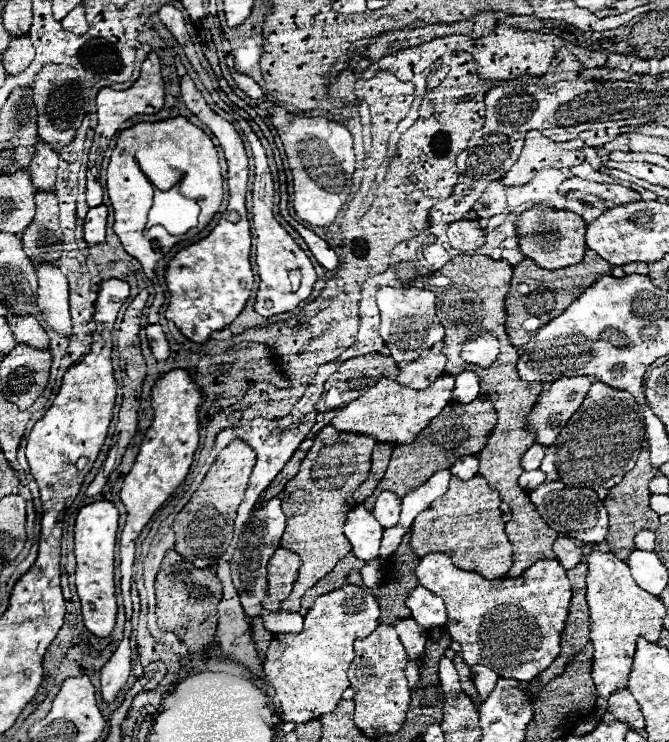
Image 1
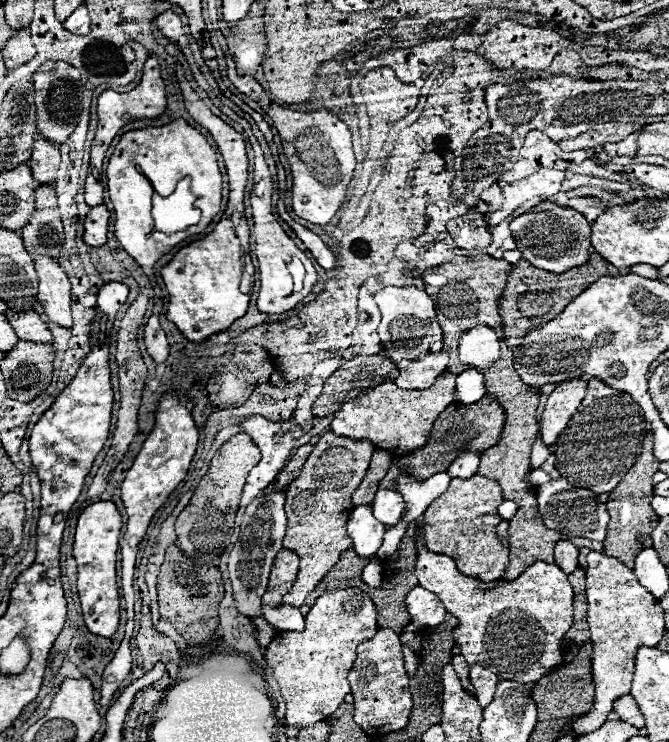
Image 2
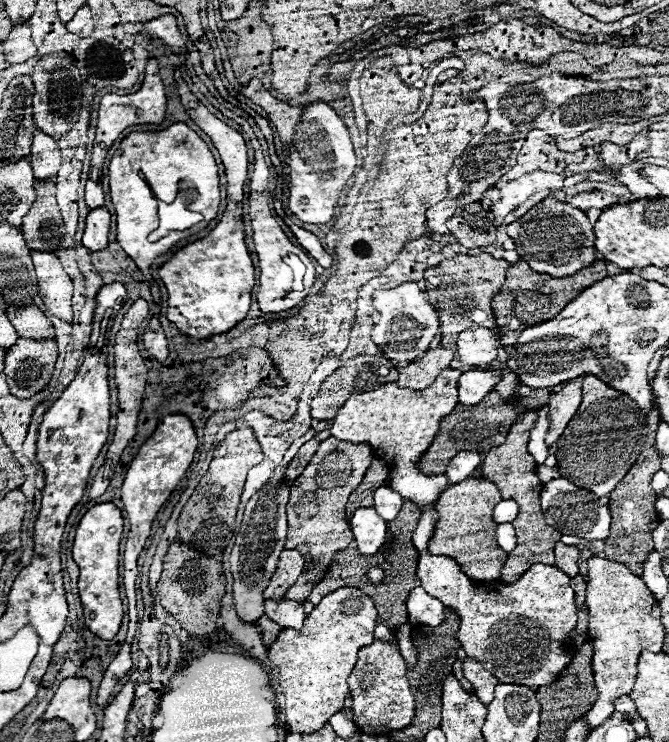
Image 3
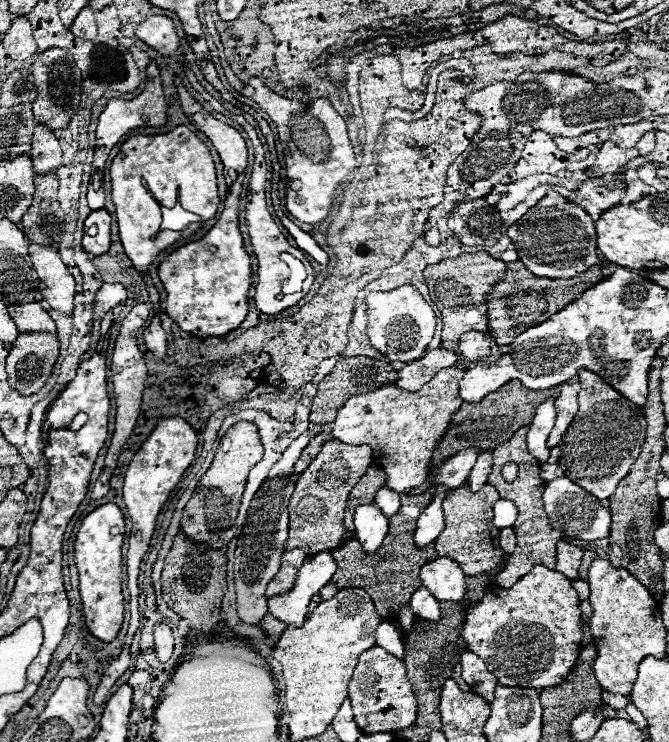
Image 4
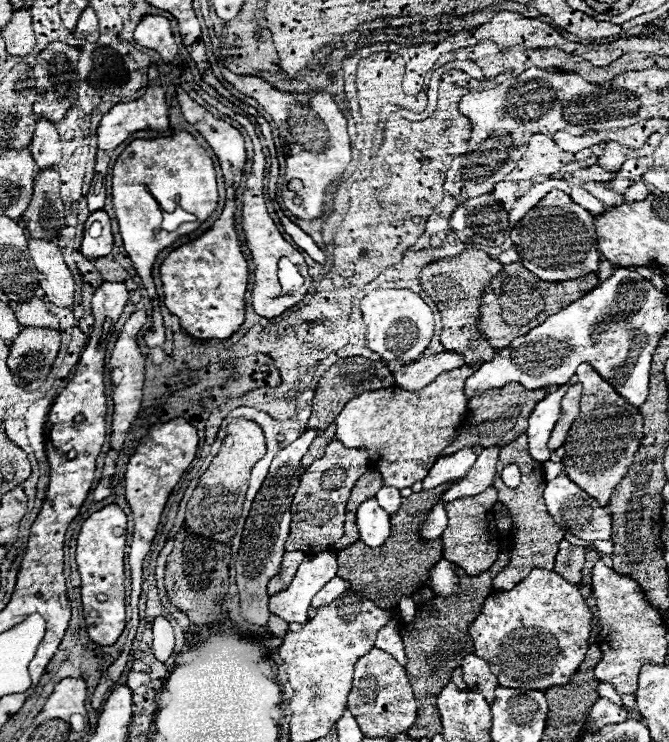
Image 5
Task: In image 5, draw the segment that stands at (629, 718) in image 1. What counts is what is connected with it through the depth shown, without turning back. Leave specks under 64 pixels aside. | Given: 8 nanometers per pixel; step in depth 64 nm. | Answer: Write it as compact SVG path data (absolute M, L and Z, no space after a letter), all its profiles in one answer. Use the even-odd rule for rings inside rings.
M602 682L602 684L600 684L596 690L598 690L600 698L612 700L614 704L622 704L622 698L620 698L620 694L618 694L618 692L616 692L616 690L614 690L610 684L604 684L604 682Z

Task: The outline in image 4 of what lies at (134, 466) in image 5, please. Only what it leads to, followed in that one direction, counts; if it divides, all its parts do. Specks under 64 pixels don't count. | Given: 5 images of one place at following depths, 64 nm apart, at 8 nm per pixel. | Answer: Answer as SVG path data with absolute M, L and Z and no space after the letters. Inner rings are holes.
M178 416L176 418L160 418L154 432L146 438L146 442L140 446L140 450L134 454L134 458L132 458L132 462L128 466L122 496L124 496L124 502L126 502L126 508L128 508L128 516L132 520L132 534L130 534L130 540L128 540L128 554L126 554L128 592L130 592L130 628L128 628L126 644L124 644L120 656L110 664L110 668L102 676L102 682L100 682L100 686L98 686L96 694L94 694L94 704L104 704L108 700L108 694L110 694L112 686L116 684L116 680L130 666L130 642L132 642L132 636L136 634L138 622L140 622L140 614L138 614L140 560L148 552L148 544L150 544L152 534L154 534L154 524L156 524L158 512L162 510L162 506L168 500L170 492L176 488L182 474L186 472L186 468L194 460L196 442L198 442L196 432L184 418L178 418Z

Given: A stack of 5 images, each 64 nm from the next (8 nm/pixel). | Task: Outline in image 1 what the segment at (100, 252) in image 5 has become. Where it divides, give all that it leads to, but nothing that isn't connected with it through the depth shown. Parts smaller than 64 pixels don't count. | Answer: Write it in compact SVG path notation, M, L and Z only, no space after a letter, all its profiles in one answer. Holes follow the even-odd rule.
M100 204L96 208L90 208L90 212L86 214L84 240L88 244L104 242L104 238L106 238L106 216L108 216L108 208L104 204Z

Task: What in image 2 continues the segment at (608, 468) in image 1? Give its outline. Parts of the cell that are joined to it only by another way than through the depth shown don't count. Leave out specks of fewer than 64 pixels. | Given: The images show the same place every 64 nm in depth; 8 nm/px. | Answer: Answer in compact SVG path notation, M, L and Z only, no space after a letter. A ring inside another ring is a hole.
M598 378L590 380L586 398L554 442L556 470L560 476L574 486L590 488L596 494L612 492L612 488L616 488L628 468L636 464L636 458L642 452L642 440L648 434L642 408L638 408L632 396L602 384L604 382Z

